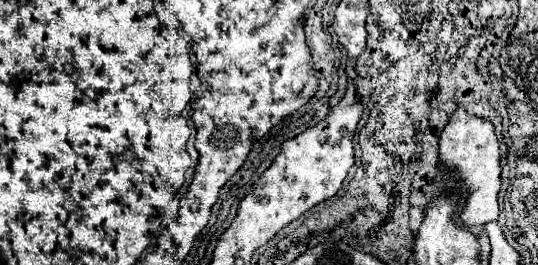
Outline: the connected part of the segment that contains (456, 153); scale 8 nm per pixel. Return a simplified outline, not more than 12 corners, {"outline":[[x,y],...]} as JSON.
{"outline":[[458,107],[440,163],[470,195],[466,227],[496,221],[500,147],[492,121]]}

